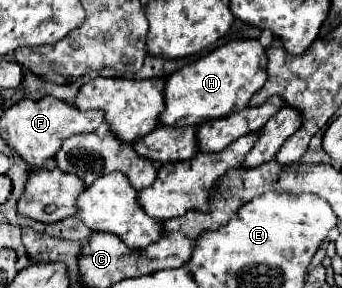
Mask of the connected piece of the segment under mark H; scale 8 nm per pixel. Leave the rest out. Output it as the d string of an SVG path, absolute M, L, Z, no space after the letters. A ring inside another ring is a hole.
M233 40L197 58L171 74L165 82L165 110L159 114L163 126L199 126L243 110L251 96L265 84L267 56L259 40Z

